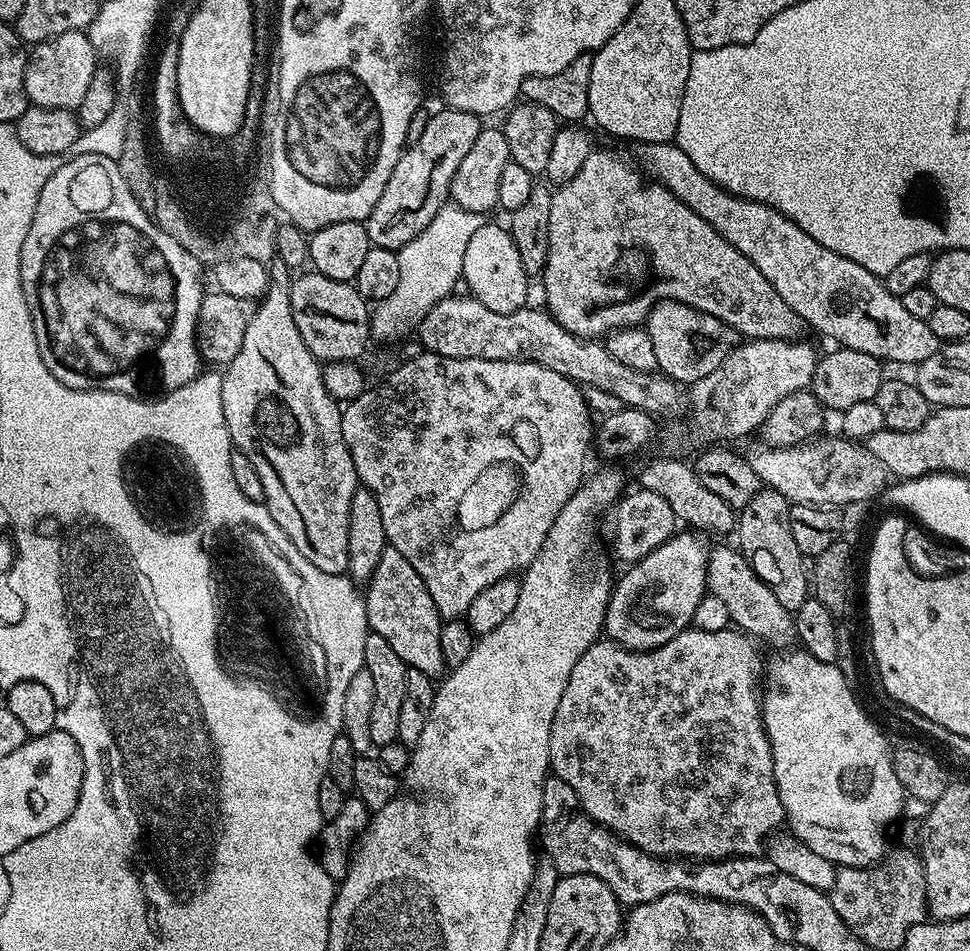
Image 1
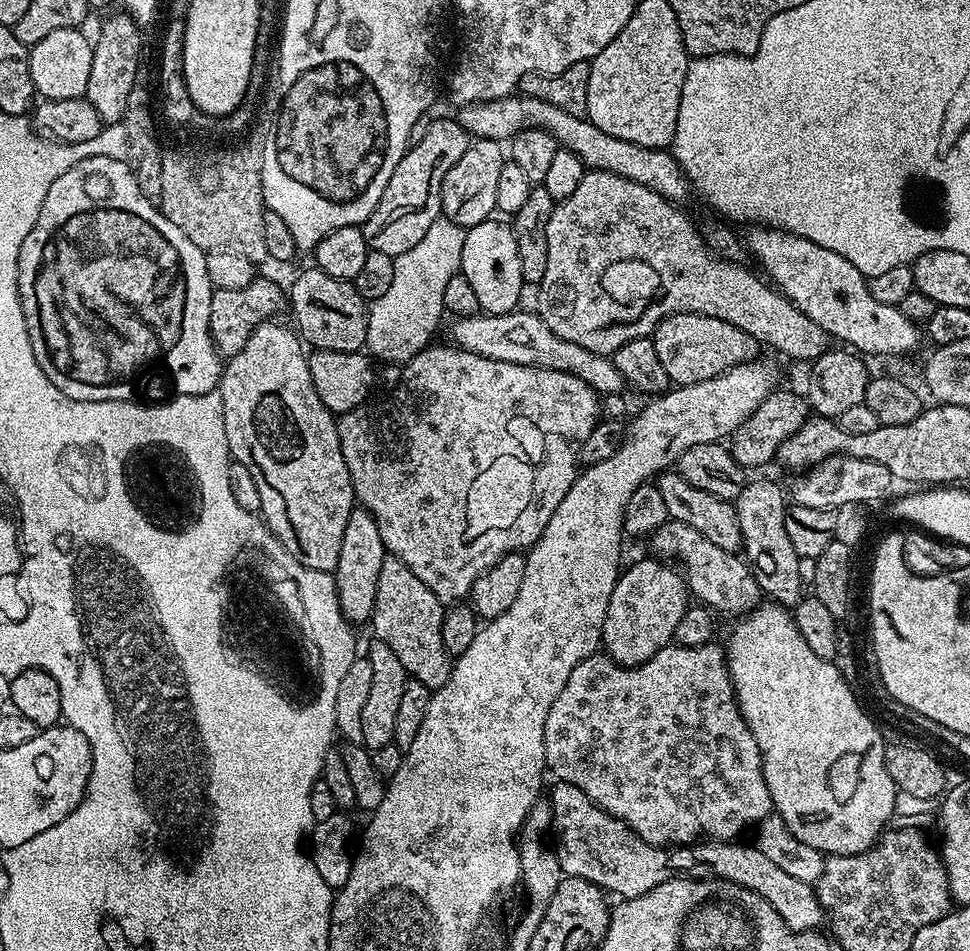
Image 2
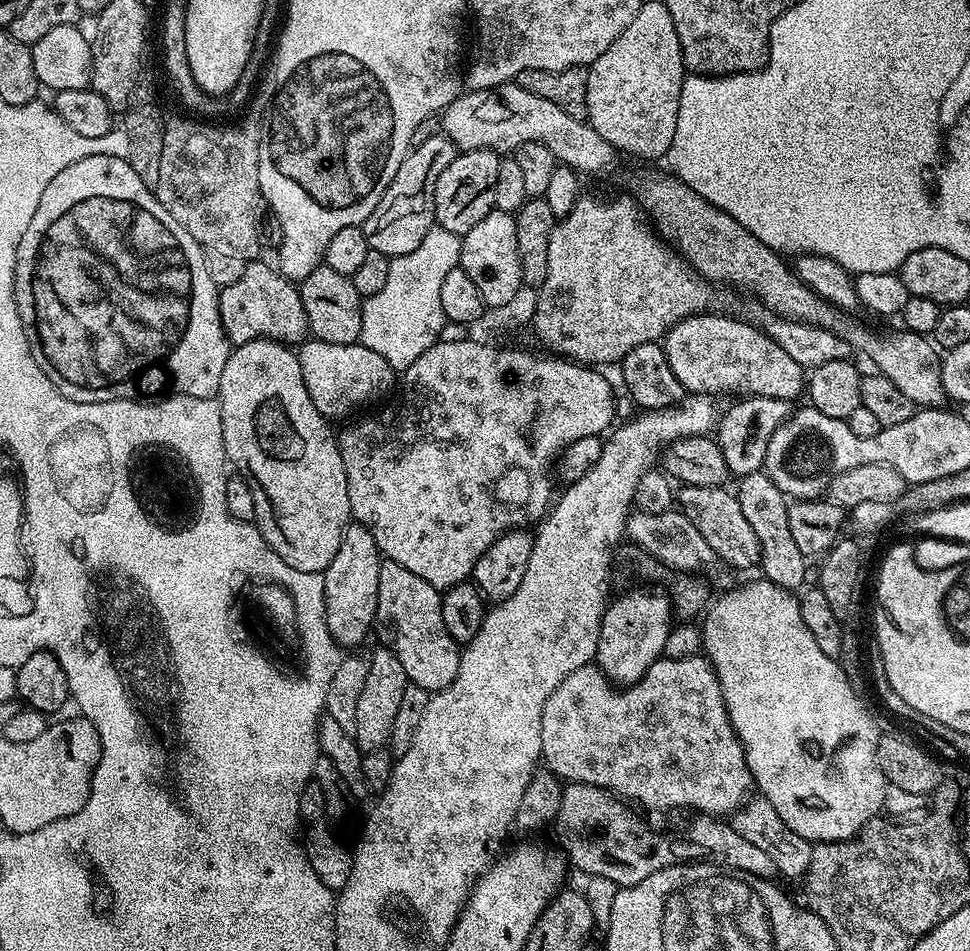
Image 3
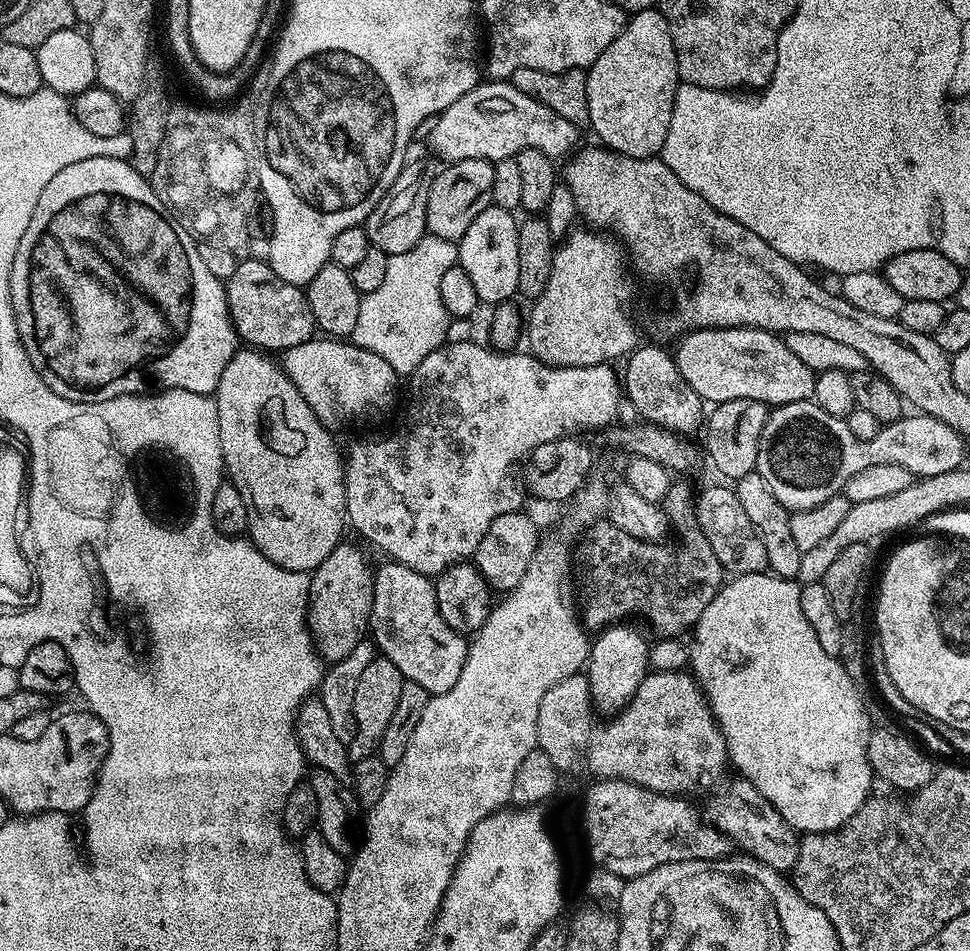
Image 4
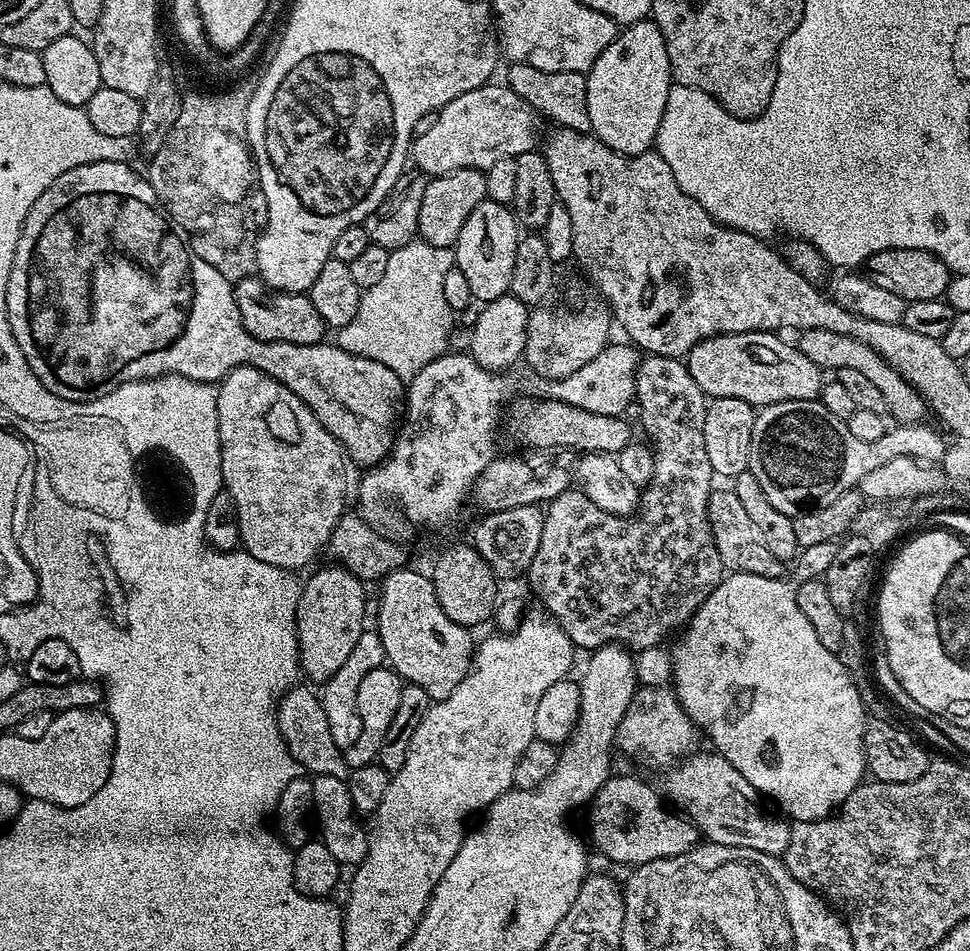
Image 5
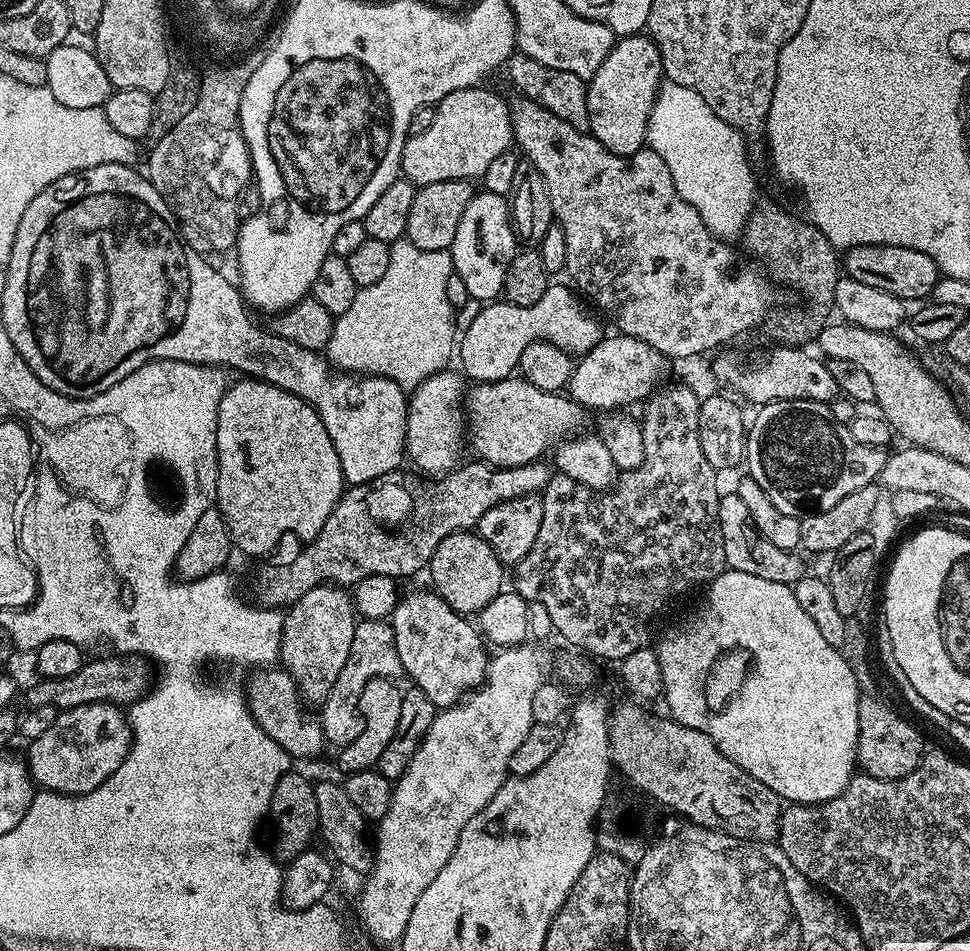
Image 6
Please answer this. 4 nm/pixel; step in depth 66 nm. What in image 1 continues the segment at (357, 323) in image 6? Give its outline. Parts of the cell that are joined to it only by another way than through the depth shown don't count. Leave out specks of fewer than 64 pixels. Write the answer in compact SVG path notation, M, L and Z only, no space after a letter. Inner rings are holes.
M449 202L440 207L434 218L430 218L430 226L426 226L418 238L398 249L398 287L390 298L379 301L370 312L370 336L373 341L381 340L384 346L392 346L395 340L411 332L413 335L423 316L437 302L457 291L456 283L461 283L464 274L462 258L466 258L466 246L470 237L485 223L481 213L462 210L462 206Z

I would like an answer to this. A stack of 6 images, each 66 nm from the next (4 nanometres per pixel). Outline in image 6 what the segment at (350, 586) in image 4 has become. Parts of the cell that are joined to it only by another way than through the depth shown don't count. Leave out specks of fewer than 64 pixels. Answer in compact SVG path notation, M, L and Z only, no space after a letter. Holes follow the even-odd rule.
M320 584L314 590L306 590L284 617L279 663L294 678L301 697L312 706L330 694L330 686L334 686L342 666L346 666L350 642L354 642L358 613L353 597L344 592L347 591L335 584Z

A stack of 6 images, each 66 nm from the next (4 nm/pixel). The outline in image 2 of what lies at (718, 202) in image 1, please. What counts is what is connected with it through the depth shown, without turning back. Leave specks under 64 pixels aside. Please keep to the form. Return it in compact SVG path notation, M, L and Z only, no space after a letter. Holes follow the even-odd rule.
M513 94L503 96L501 100L465 104L459 111L459 122L468 131L469 137L508 142L523 128L545 128L555 138L559 147L568 148L574 154L578 154L585 169L613 172L622 178L630 178L630 182L638 182L673 202L684 202L680 200L686 199L688 192L690 193L688 175L684 173L671 151L638 146L634 142L614 138L606 134L606 130L598 130L598 126L594 126L591 120L566 114L566 110L558 110L558 106L550 106L550 102ZM752 226L747 230L749 232L746 248L752 251L753 258L764 267L763 275L787 296L794 307L802 310L806 318L818 322L818 326L822 326L822 330L826 330L833 341L841 340L844 343L841 345L860 354L869 352L872 356L904 356L919 346L920 336L922 340L921 329L912 324L910 318L901 314L897 305L878 302L878 298L874 298L874 294L868 289L869 277L863 276L858 266L846 262L842 254L834 254L834 250L826 250L826 246L810 242L810 238L802 238L798 234L790 234L780 228Z

